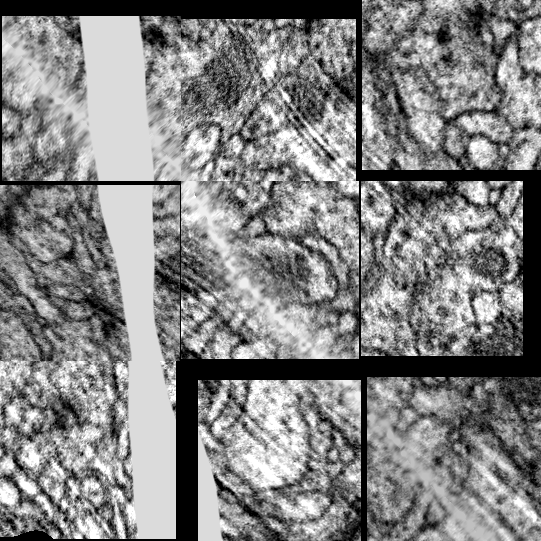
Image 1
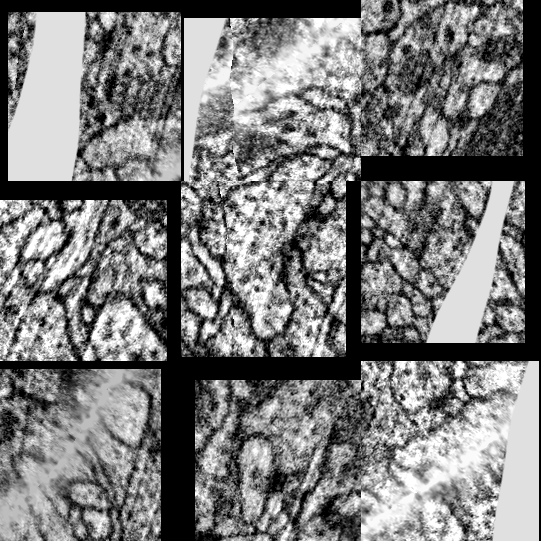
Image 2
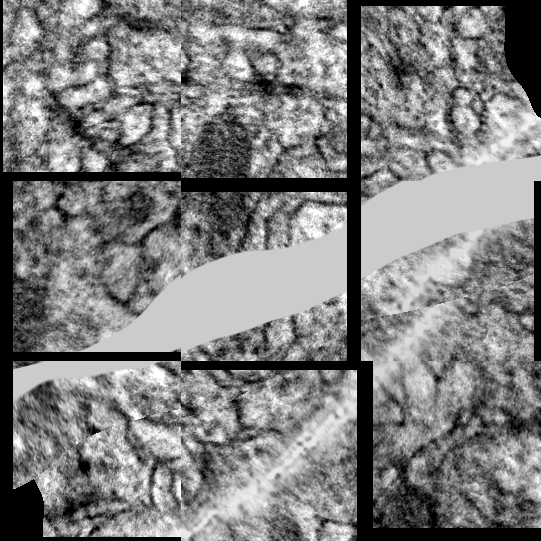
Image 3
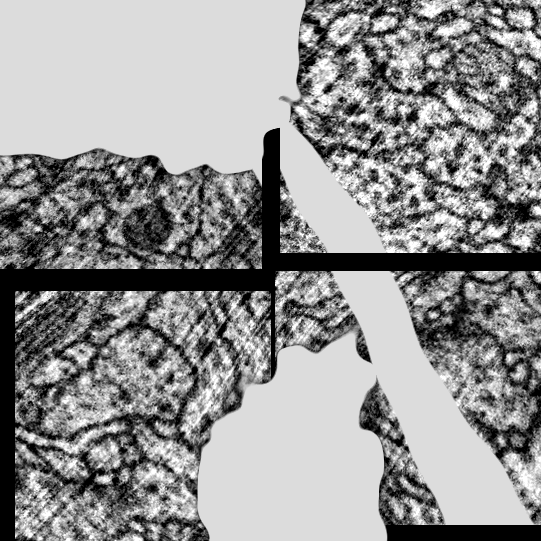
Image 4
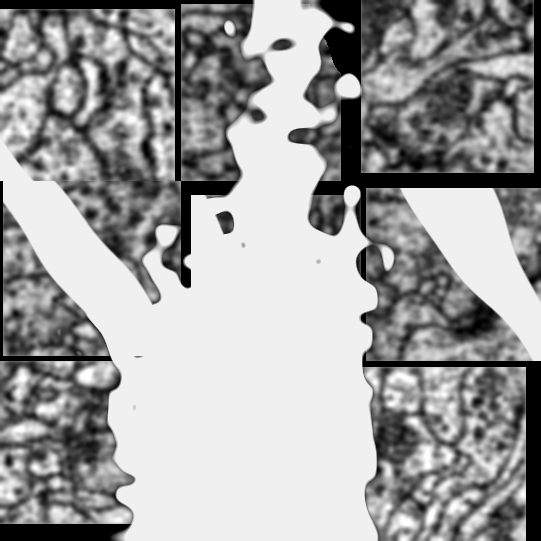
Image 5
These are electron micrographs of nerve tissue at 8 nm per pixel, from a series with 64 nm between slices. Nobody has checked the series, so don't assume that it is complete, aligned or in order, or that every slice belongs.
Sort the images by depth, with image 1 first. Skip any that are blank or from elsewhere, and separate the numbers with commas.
1, 3, 2, 5, 4

